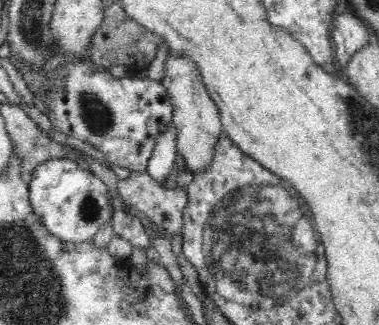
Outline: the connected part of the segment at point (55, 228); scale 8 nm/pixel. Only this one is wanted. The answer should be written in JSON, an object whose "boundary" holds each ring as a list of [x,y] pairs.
{"boundary":[[[67,158],[49,159],[41,163],[30,177],[29,199],[43,224],[64,241],[79,243],[94,237],[99,227],[113,217],[107,185]]]}

